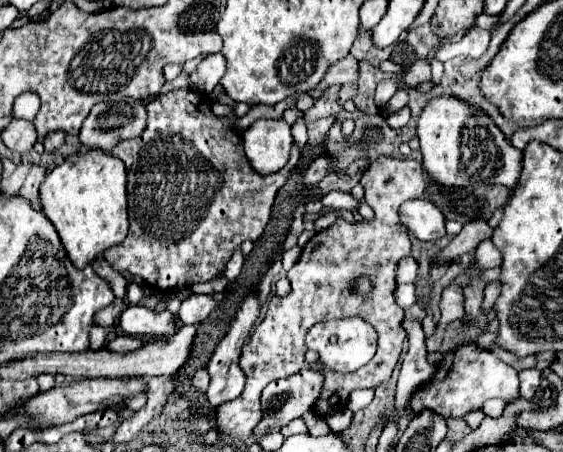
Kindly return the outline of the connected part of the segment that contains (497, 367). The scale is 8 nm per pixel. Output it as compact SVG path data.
M462 346L462 350L450 350L440 362L438 372L430 382L414 390L410 398L410 408L418 414L422 408L432 408L444 418L464 418L472 410L482 410L484 402L490 398L500 398L504 402L514 402L520 398L518 372L506 366L496 354L482 350L478 346Z

